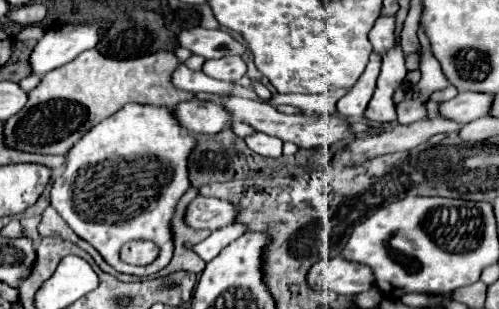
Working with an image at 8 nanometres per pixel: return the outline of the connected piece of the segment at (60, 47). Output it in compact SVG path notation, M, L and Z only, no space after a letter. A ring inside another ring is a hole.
M67 24L49 30L31 54L33 74L45 76L47 72L71 62L77 54L95 48L99 42L99 28L95 24Z

